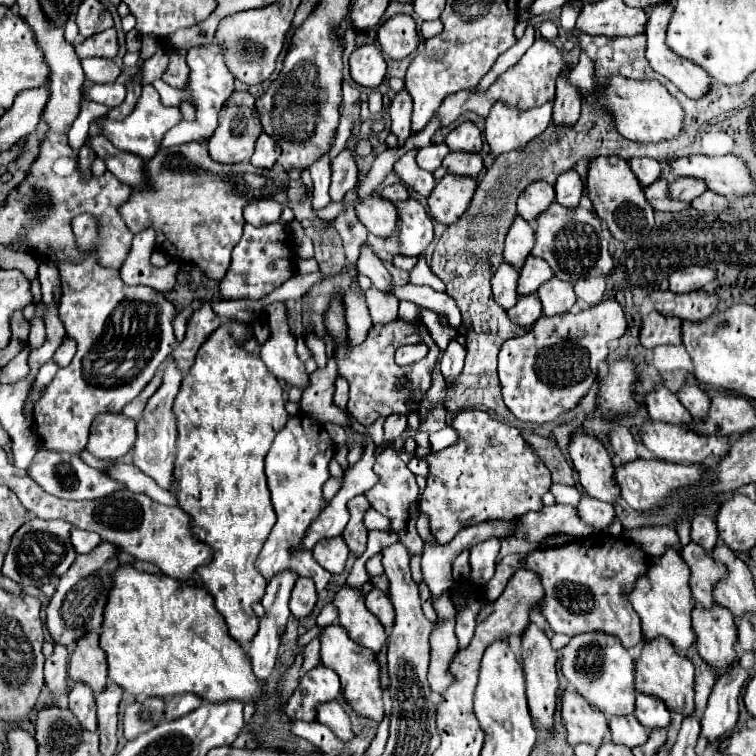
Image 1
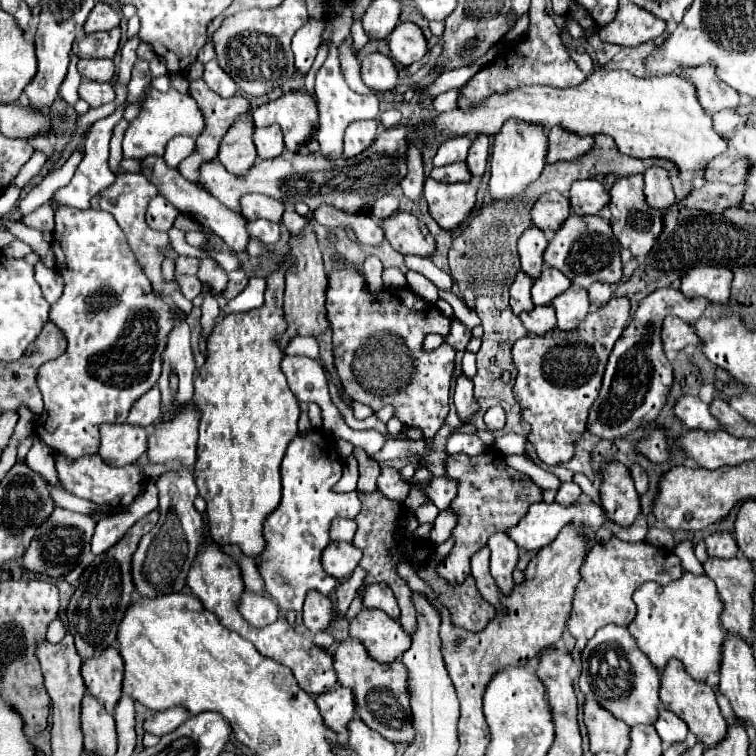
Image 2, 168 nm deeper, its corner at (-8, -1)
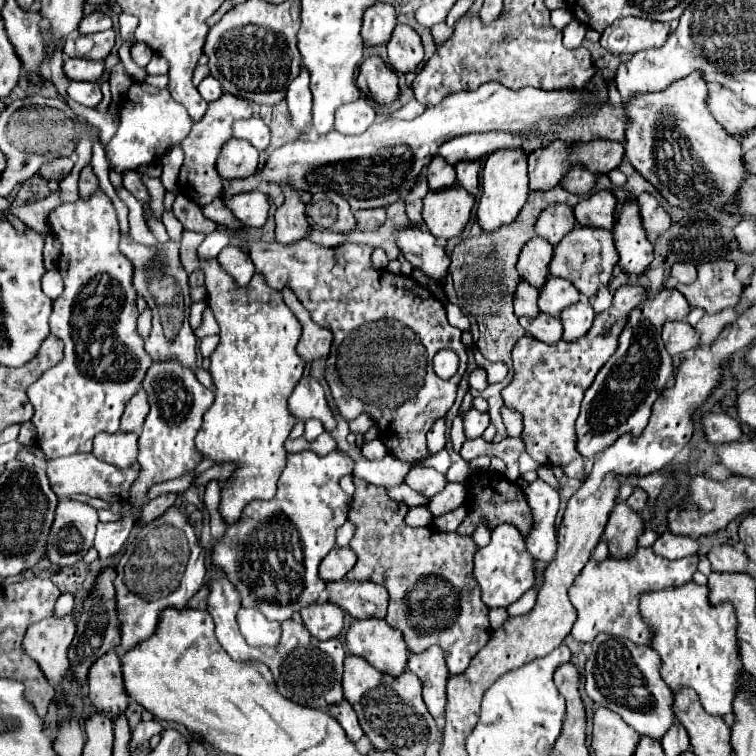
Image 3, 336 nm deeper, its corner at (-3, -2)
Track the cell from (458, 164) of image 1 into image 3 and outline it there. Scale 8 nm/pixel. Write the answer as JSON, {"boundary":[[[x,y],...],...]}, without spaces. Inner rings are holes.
{"boundary":[[[435,156],[431,160],[431,164],[427,166],[427,178],[429,178],[431,190],[451,188],[457,182],[455,180],[455,168],[451,164],[447,164],[441,156]]]}

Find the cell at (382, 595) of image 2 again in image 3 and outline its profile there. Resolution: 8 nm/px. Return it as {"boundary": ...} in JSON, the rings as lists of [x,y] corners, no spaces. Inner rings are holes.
{"boundary":[[[347,578],[327,584],[329,602],[343,608],[353,618],[385,618],[389,594],[375,582],[351,582]]]}

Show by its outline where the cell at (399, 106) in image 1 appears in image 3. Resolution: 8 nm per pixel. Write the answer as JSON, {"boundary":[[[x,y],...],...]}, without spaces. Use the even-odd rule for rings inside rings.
{"boundary":[[[421,180],[407,196],[407,218],[411,220],[411,226],[421,226],[423,218],[421,218],[421,208],[423,208],[423,198],[429,192],[429,186],[425,180]]]}

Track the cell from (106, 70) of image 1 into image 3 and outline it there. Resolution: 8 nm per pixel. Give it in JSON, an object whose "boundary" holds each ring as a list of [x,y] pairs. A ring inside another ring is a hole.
{"boundary":[[[69,58],[63,66],[63,72],[71,80],[85,80],[85,82],[97,82],[103,76],[103,62],[95,60],[75,60]]]}

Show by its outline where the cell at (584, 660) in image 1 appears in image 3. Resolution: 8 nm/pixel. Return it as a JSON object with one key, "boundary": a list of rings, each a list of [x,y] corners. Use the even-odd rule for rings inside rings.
{"boundary":[[[599,634],[593,642],[593,652],[585,664],[585,690],[595,706],[605,706],[617,712],[641,736],[661,740],[677,722],[673,714],[673,690],[667,688],[659,674],[659,654],[649,646],[637,646],[631,640]]]}

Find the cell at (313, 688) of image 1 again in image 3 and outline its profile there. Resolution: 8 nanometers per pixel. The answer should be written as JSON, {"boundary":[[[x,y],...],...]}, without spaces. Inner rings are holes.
{"boundary":[[[343,700],[341,704],[335,704],[329,708],[329,714],[343,726],[343,730],[347,732],[347,738],[351,742],[357,742],[363,736],[363,730],[359,726],[359,720],[355,716],[355,710],[351,708],[351,704],[347,700]]]}

